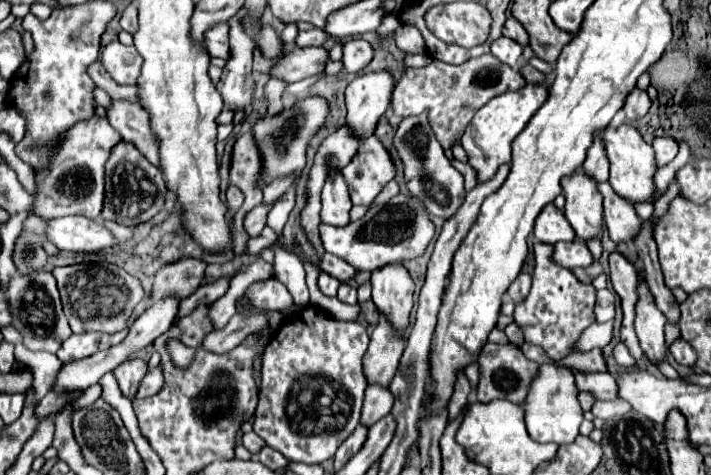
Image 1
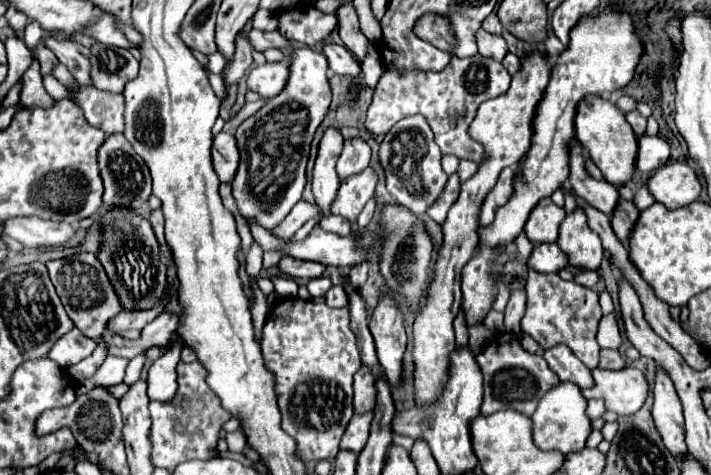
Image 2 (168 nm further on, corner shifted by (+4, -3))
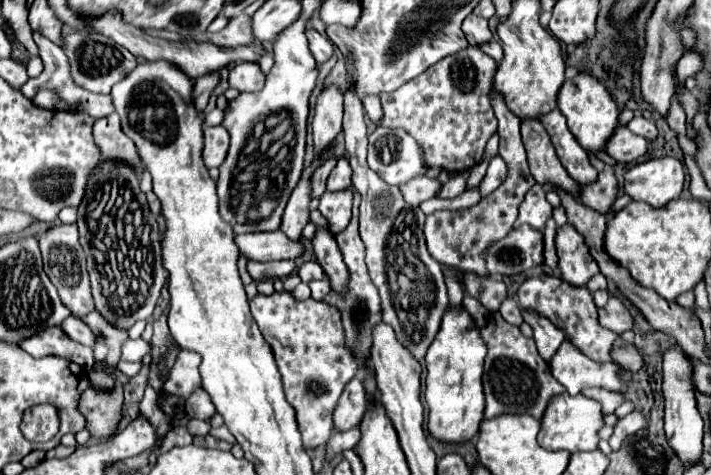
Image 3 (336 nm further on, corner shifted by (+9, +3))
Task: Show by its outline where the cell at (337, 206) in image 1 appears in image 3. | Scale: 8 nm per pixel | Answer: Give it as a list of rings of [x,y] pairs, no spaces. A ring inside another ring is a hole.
[[[325,88],[317,98],[315,116],[313,116],[313,140],[315,140],[315,156],[319,150],[327,150],[333,144],[333,138],[343,132],[343,94],[337,88]]]

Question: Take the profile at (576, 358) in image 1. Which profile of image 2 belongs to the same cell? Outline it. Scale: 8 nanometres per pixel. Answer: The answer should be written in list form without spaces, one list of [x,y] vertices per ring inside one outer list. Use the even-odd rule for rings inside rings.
[[[602,350],[600,352],[600,368],[622,370],[626,366],[628,366],[628,362],[626,362],[626,358],[618,350]]]

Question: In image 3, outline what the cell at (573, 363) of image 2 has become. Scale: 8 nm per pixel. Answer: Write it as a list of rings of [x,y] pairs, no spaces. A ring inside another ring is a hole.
[[[523,310],[523,318],[527,324],[531,324],[531,328],[535,332],[535,344],[537,344],[541,358],[545,362],[549,362],[553,358],[553,354],[559,350],[559,346],[563,344],[565,334],[557,326],[553,326],[547,318],[543,318],[539,314]]]

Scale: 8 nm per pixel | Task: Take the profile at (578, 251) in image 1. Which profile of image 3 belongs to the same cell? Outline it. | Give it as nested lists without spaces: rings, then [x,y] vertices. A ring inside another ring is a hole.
[[[531,226],[511,230],[505,238],[491,246],[487,254],[487,270],[493,276],[513,276],[537,268],[545,262],[543,234]]]

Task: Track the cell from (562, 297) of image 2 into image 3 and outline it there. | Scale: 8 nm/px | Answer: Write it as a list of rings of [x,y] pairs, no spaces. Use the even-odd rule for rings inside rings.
[[[539,274],[525,278],[517,290],[517,300],[523,310],[533,310],[549,318],[559,330],[565,332],[565,338],[573,342],[573,346],[595,362],[609,362],[611,344],[617,340],[617,334],[605,330],[597,322],[597,306],[593,302],[593,294],[585,286],[569,286],[569,282],[561,280],[559,276]]]

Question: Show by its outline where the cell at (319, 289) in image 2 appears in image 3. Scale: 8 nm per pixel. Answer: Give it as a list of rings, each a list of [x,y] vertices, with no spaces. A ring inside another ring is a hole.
[[[305,262],[303,266],[299,266],[299,270],[297,270],[297,274],[299,274],[299,278],[307,284],[307,282],[311,282],[311,280],[323,280],[325,278],[325,272],[321,270],[321,266],[317,264],[317,262]]]

